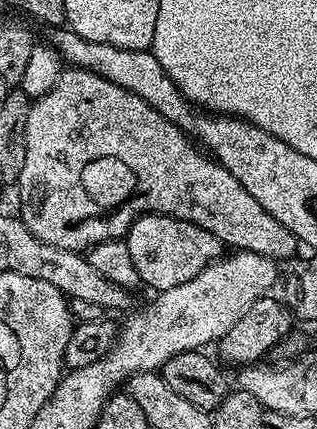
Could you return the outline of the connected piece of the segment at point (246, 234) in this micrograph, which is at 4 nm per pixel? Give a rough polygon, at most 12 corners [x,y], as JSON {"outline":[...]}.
{"outline":[[61,69],[26,116],[20,221],[54,248],[165,214],[298,243],[142,96]]}

